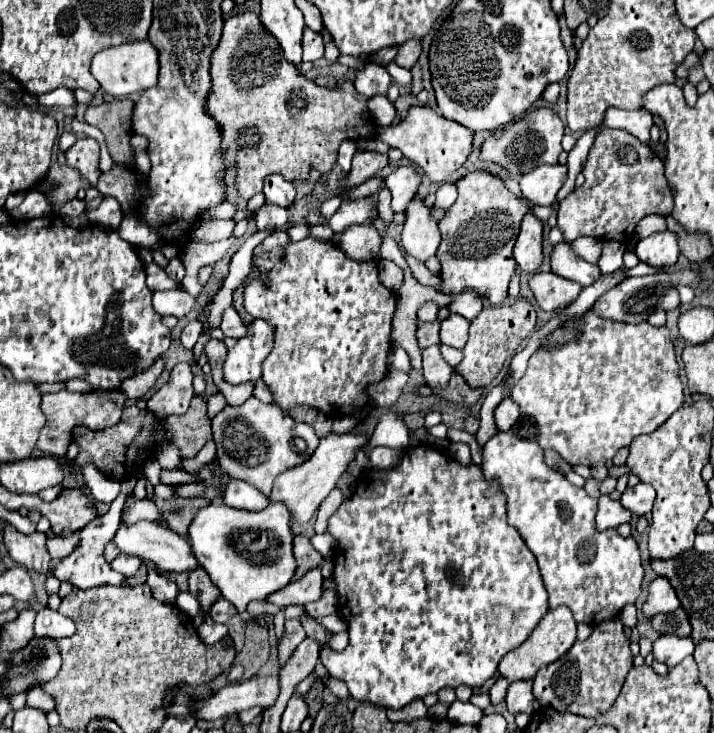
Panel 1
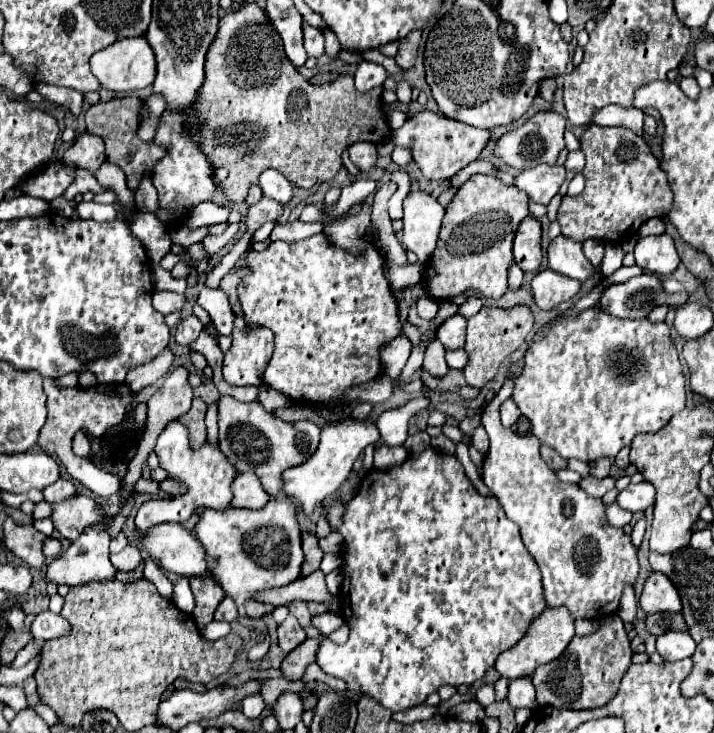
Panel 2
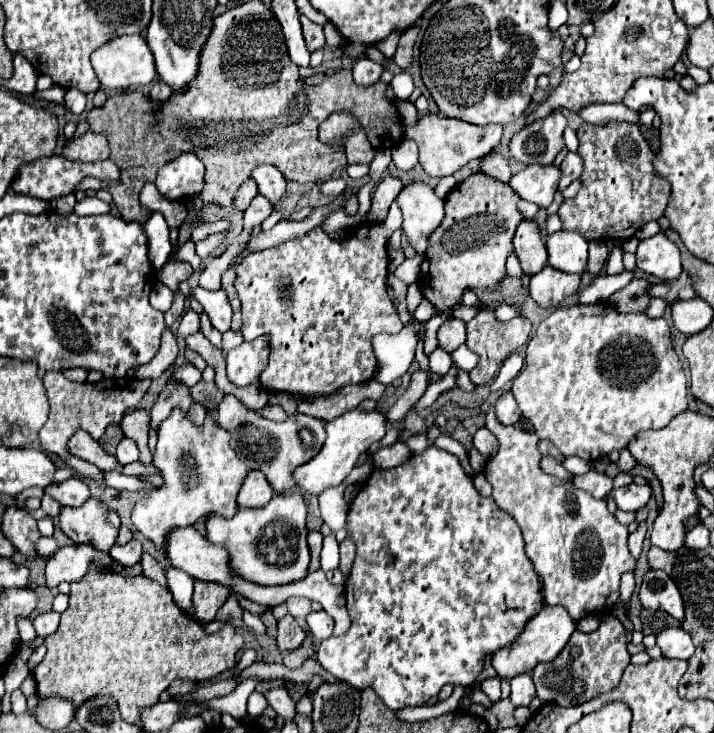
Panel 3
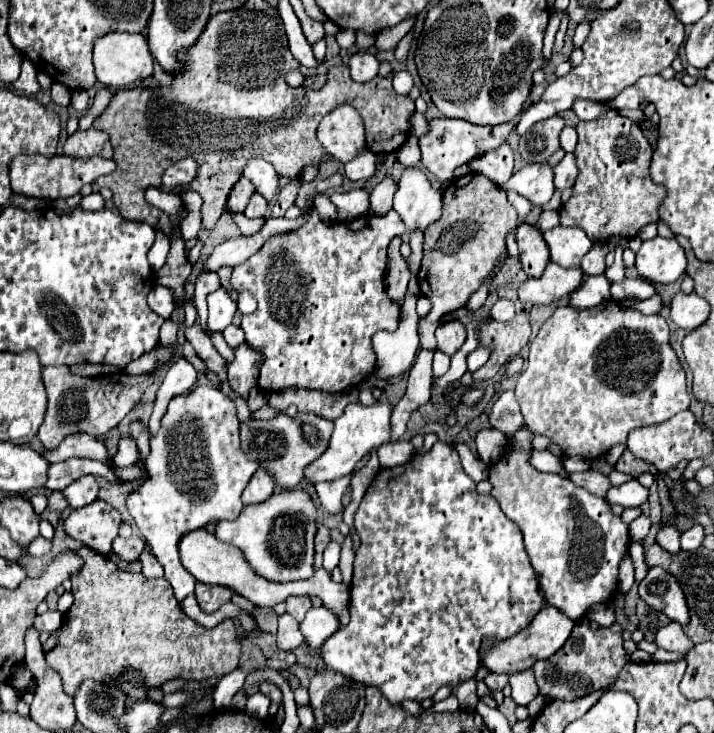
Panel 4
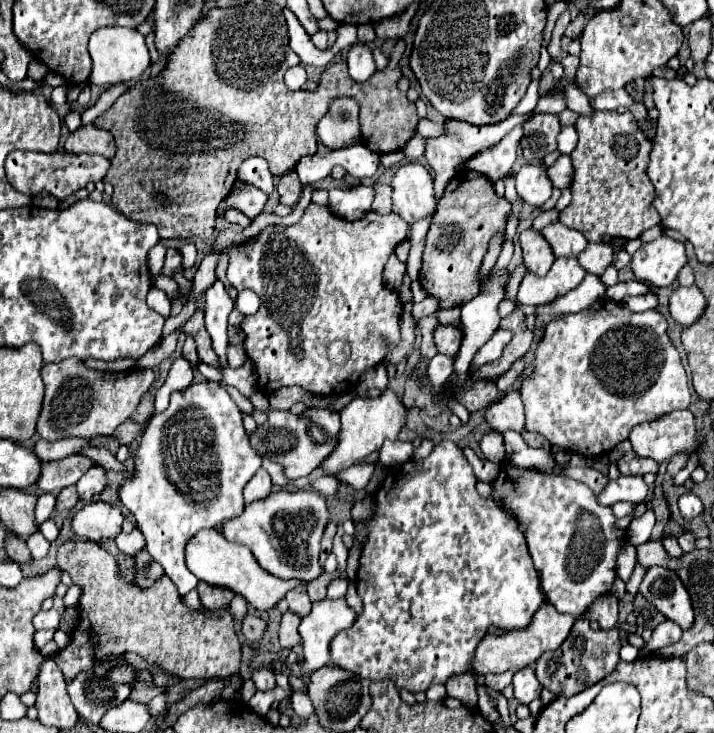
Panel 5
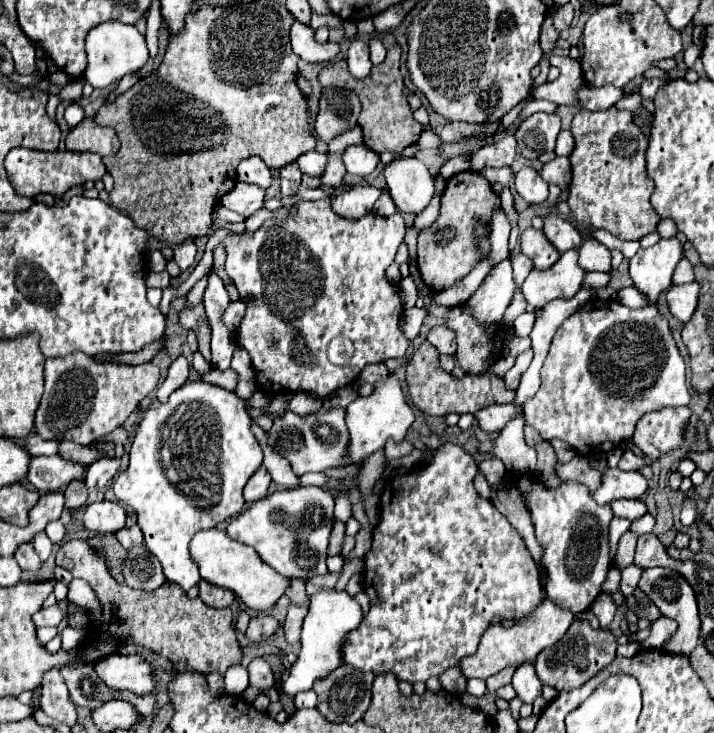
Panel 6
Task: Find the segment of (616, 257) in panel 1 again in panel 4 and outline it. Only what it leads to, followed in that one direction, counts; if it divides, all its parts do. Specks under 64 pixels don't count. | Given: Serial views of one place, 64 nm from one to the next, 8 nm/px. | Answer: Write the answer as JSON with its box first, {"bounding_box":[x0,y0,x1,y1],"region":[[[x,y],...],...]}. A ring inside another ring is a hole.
{"bounding_box":[604,248,624,282],"region":[[[616,248],[616,254],[618,254],[618,262],[614,262],[610,268],[606,268],[604,276],[608,278],[608,282],[620,282],[624,280],[624,264],[620,260],[620,254],[622,254],[622,248]]]}

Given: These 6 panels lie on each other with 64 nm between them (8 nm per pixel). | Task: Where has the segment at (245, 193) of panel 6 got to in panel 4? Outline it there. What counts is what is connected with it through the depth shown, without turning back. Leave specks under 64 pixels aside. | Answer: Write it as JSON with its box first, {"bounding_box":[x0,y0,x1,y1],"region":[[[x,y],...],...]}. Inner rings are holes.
{"bounding_box":[244,192,266,218],"region":[[[254,192],[250,196],[250,200],[248,200],[248,206],[246,206],[244,214],[248,218],[262,218],[266,214],[266,200],[264,200],[264,196],[260,196],[258,192]]]}

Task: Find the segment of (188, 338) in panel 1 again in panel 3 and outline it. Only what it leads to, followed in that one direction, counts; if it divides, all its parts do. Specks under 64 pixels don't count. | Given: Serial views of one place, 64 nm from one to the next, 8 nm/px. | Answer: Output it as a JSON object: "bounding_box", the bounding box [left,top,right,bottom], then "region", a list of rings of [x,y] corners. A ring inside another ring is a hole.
{"bounding_box":[176,310,200,338],"region":[[[188,310],[188,312],[184,314],[184,318],[182,318],[182,324],[180,324],[176,336],[178,336],[178,338],[186,338],[188,334],[198,332],[198,330],[200,330],[200,316],[198,316],[194,310]]]}

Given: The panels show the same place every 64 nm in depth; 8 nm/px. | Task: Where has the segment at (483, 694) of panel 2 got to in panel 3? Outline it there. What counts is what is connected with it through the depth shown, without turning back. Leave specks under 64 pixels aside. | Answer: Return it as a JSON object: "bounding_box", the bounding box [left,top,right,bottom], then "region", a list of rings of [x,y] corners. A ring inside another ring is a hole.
{"bounding_box":[482,676,502,702],"region":[[[494,676],[494,678],[488,678],[482,682],[482,692],[488,694],[488,698],[494,702],[500,700],[500,682],[502,682],[500,676]]]}

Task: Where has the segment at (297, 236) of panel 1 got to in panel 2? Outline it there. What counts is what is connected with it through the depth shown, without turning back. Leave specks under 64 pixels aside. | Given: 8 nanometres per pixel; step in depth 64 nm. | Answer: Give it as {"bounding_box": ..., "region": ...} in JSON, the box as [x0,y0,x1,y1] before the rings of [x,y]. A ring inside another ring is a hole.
{"bounding_box":[270,222,322,242],"region":[[[288,222],[288,224],[276,224],[272,234],[270,234],[270,242],[276,242],[276,240],[284,240],[284,242],[298,242],[298,240],[304,240],[304,238],[310,238],[318,232],[322,232],[322,222]]]}

